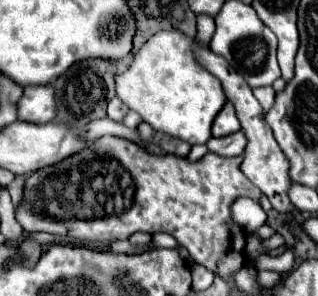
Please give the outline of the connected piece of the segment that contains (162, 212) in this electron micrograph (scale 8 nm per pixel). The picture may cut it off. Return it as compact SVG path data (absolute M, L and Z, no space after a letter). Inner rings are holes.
M102 136L98 140L94 140L92 144L88 144L84 150L64 158L62 162L58 164L52 164L52 166L46 166L38 172L34 172L28 180L26 180L26 190L24 190L24 200L22 204L16 208L16 218L18 222L22 224L22 228L26 232L52 232L52 234L70 234L76 242L80 244L86 244L86 246L97 246L97 250L102 251L112 242L118 240L128 239L128 236L132 236L134 232L150 232L150 234L156 234L156 232L168 232L172 234L184 248L188 248L190 256L194 262L206 266L208 270L212 270L216 276L222 276L222 278L228 278L232 272L240 270L240 266L244 264L246 256L244 256L244 244L240 240L240 232L238 232L238 252L230 254L232 250L232 228L236 228L236 224L232 222L230 218L230 204L234 202L234 198L238 196L250 196L254 200L260 198L260 190L242 174L240 170L240 164L242 164L242 156L234 156L234 158L226 158L226 156L218 156L218 154L212 154L208 152L204 158L196 160L196 162L190 162L188 158L180 158L180 156L174 156L174 154L166 154L166 156L158 156L158 154L152 154L148 152L146 148L138 146L136 142L132 140L126 140L126 138L118 138L118 136Z

